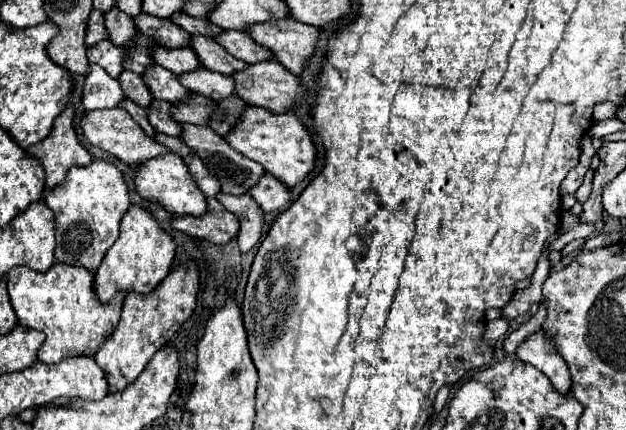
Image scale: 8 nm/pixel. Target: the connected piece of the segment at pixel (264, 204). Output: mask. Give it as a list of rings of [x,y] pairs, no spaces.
[[[269,173],[261,177],[249,193],[265,213],[279,213],[291,205],[289,189]]]

